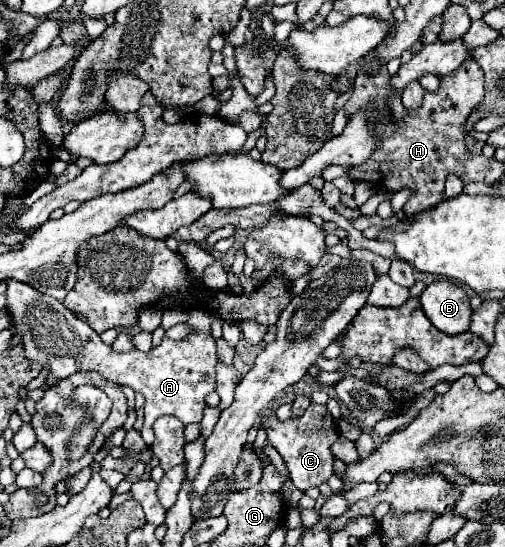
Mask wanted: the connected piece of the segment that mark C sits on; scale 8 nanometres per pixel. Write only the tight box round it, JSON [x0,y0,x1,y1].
[262,403,338,491]

